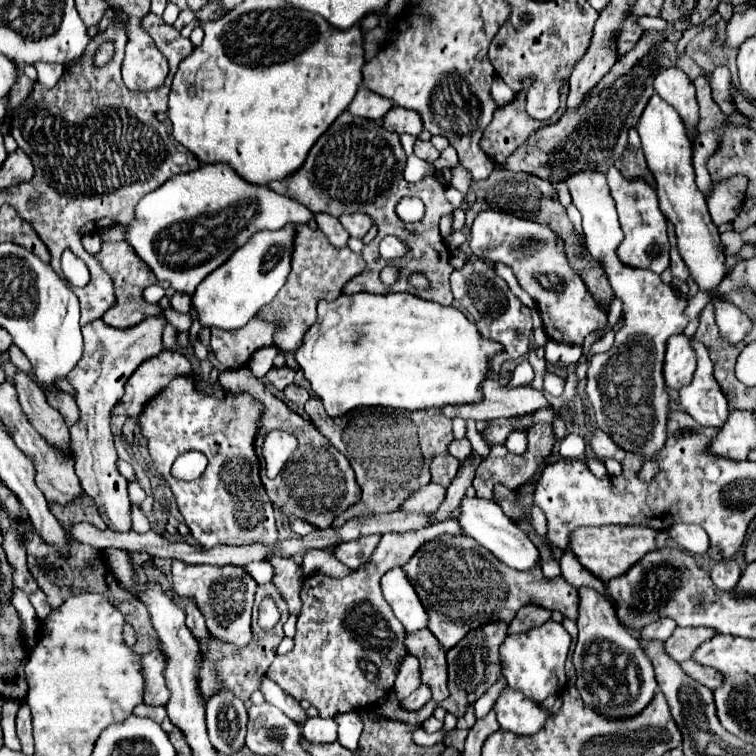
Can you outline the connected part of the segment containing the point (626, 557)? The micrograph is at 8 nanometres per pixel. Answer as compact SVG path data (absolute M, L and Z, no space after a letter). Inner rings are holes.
M602 526L602 528L578 528L570 534L570 552L578 558L578 562L592 572L596 578L608 582L612 578L622 576L628 572L632 564L644 558L650 550L656 548L654 544L656 530L652 528L636 528L636 526Z

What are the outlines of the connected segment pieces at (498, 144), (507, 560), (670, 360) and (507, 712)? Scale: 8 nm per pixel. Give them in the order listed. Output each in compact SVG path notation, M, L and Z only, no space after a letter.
M520 92L516 94L516 100L496 108L494 118L482 136L482 152L486 152L490 160L504 162L520 144L528 140L528 136L534 130L546 124L532 120L524 110L524 106L526 98L524 92Z
M464 496L460 502L458 522L460 522L460 528L464 530L466 536L474 538L480 546L490 550L506 566L516 568L516 570L530 570L536 564L536 560L538 560L536 544L528 538L528 534L516 522L508 520L508 516L500 510L500 506L494 500Z
M676 334L666 344L664 358L664 380L670 390L680 390L690 384L696 370L696 354L690 346L690 338Z
M508 686L502 688L492 708L496 712L496 720L502 730L522 736L536 734L550 716L544 710L540 710L536 702L528 700L526 696L522 696L522 692L516 692Z

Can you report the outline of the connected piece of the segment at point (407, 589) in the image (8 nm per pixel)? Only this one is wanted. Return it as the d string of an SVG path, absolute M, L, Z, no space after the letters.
M402 568L388 570L382 576L380 586L382 586L382 594L386 602L390 604L394 616L402 622L406 632L416 632L428 626L428 614L424 606L420 604L420 598L414 592Z

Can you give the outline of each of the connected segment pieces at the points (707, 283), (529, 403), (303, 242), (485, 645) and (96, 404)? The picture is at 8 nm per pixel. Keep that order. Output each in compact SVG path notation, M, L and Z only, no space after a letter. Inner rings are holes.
M654 94L650 98L648 106L644 108L644 112L636 124L636 130L642 140L642 152L646 156L646 164L656 180L660 210L676 226L678 250L680 250L690 274L696 278L698 286L702 290L714 290L726 272L724 254L718 250L720 234L718 234L714 222L710 220L706 200L694 182L694 168L692 168L692 160L690 160L692 142L690 142L688 132L682 124L682 118L678 116L674 106L666 104L658 94Z
M484 380L480 384L482 400L476 404L462 404L462 406L446 406L442 412L448 418L472 418L472 420L496 420L496 418L512 418L536 412L540 408L548 408L548 400L542 392L534 390L532 386L520 388L506 388L496 380Z
M296 224L290 276L278 296L258 312L258 318L276 324L274 346L288 352L298 348L308 326L316 320L316 302L338 298L342 294L342 286L362 270L364 260L360 254L354 254L350 248L334 248L320 230L310 230L308 224Z
M490 622L478 630L468 632L464 640L460 640L446 656L448 660L448 698L440 704L446 712L452 712L456 718L464 716L466 710L500 678L500 662L498 648L506 638L504 622Z
M152 316L152 318L146 318L142 320L140 324L132 326L132 328L112 328L108 324L104 324L102 320L96 320L88 326L82 328L82 336L84 336L84 354L82 354L82 360L68 372L66 380L72 384L74 392L76 392L76 404L82 412L80 416L80 422L74 424L70 428L70 448L72 448L72 456L74 456L74 462L76 462L76 476L80 478L80 486L82 490L94 498L94 502L98 504L98 510L100 510L100 516L102 520L108 524L110 530L130 530L130 500L128 500L128 482L126 478L118 472L116 468L116 460L118 460L118 454L116 454L116 448L112 444L112 432L110 432L110 410L114 408L114 404L122 398L122 392L124 392L124 384L126 380L130 378L130 374L148 358L156 356L158 352L162 352L162 330L166 326L166 320L164 316Z

